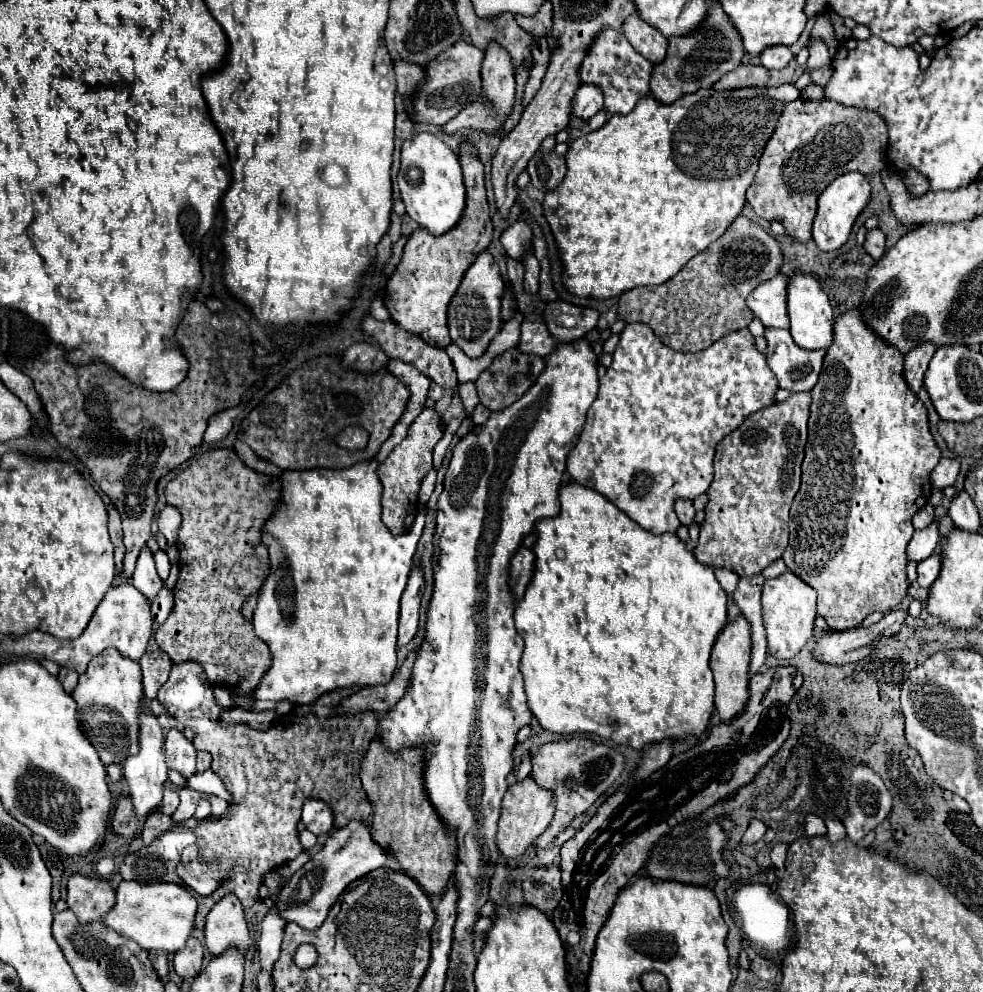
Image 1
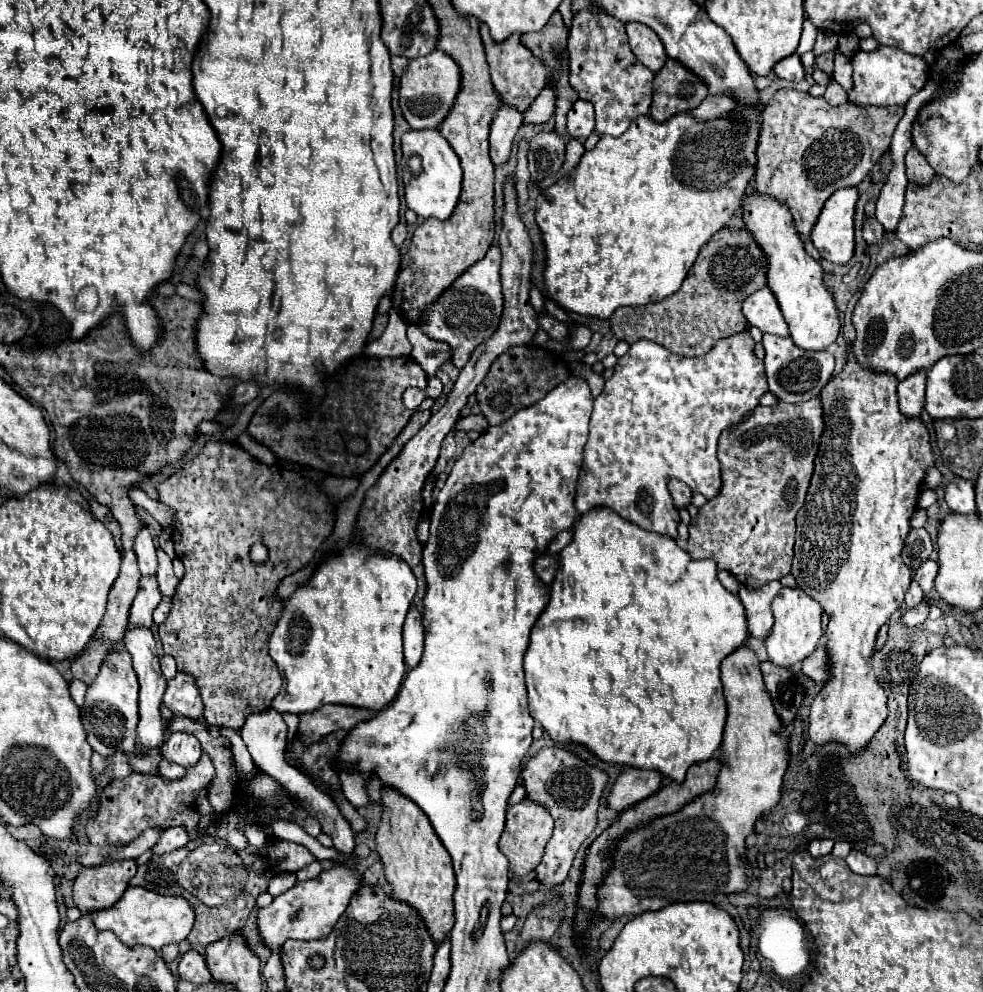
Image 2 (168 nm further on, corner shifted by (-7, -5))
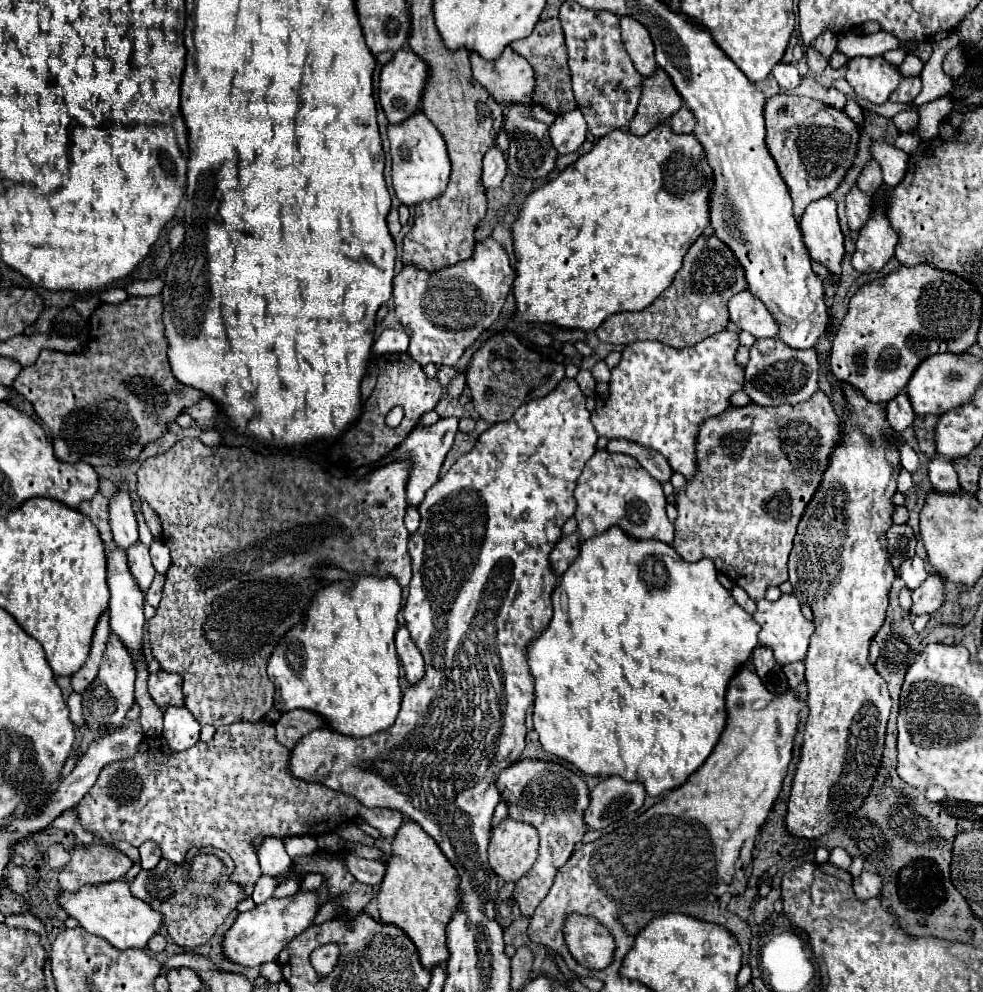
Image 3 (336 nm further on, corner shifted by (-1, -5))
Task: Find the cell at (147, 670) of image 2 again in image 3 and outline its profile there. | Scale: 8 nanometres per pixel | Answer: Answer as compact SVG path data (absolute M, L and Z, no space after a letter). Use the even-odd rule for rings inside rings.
M113 546L105 552L107 558L107 586L111 590L111 600L109 600L109 626L111 632L115 632L121 642L125 642L125 646L129 648L133 660L139 658L139 648L143 646L143 592L137 586L129 566L127 566L127 552L119 546Z

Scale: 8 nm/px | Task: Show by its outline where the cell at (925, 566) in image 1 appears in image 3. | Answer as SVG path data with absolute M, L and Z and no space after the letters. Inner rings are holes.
M919 556L907 558L899 568L899 578L905 582L909 590L915 590L917 586L921 586L921 582L925 580L925 574L927 574L925 562Z

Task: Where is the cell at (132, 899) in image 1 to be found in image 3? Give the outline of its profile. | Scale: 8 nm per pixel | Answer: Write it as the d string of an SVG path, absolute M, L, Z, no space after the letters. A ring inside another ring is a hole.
M125 880L115 882L101 882L97 886L81 886L77 892L59 892L57 894L59 906L67 912L67 916L75 918L81 928L85 928L89 934L95 934L99 938L105 938L111 946L117 950L127 948L145 948L147 940L159 932L161 914L153 912L151 906L135 898L129 890L129 884Z

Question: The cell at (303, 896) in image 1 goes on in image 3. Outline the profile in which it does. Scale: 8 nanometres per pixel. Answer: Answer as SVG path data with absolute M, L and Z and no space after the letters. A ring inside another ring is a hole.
M297 892L295 896L283 900L269 898L265 904L259 904L253 910L237 916L237 920L223 938L223 956L245 968L275 962L279 952L291 942L291 938L295 938L311 926L317 910L319 906L315 892Z

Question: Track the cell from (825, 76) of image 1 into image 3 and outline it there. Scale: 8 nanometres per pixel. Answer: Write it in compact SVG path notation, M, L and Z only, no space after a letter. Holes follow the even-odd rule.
M823 32L823 34L813 42L813 46L815 46L825 58L829 58L829 56L835 52L835 48L837 48L837 34L835 34L835 32Z

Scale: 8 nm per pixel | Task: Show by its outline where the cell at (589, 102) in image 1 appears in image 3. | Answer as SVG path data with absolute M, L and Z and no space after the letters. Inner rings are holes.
M573 110L569 114L559 114L549 128L549 136L557 154L565 156L577 152L585 142L587 124L581 110Z

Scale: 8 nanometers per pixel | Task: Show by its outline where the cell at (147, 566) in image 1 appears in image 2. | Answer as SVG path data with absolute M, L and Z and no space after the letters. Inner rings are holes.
M141 530L141 534L135 538L135 554L139 560L139 568L143 576L155 576L157 574L157 546L149 534L149 530Z

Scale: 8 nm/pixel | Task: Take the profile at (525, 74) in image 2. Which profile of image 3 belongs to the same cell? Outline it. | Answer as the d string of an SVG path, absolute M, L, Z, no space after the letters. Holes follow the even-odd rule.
M509 46L503 50L497 62L485 62L471 54L473 78L503 106L511 102L531 104L531 92L535 86L533 68L527 60L515 54Z

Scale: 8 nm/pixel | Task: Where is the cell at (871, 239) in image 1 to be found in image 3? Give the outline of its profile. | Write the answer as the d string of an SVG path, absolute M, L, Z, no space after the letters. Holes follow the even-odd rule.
M853 186L845 196L845 206L847 206L849 228L859 230L871 214L871 196L863 194L857 186Z

